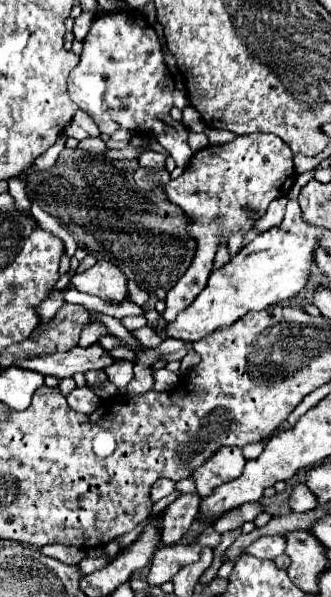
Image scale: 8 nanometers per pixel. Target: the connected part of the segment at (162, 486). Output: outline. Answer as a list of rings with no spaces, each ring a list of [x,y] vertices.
[[[159,479],[159,481],[155,481],[155,485],[151,487],[151,501],[157,503],[159,499],[163,499],[165,495],[169,495],[169,493],[173,493],[173,491],[175,491],[175,481],[171,481],[171,479]]]

